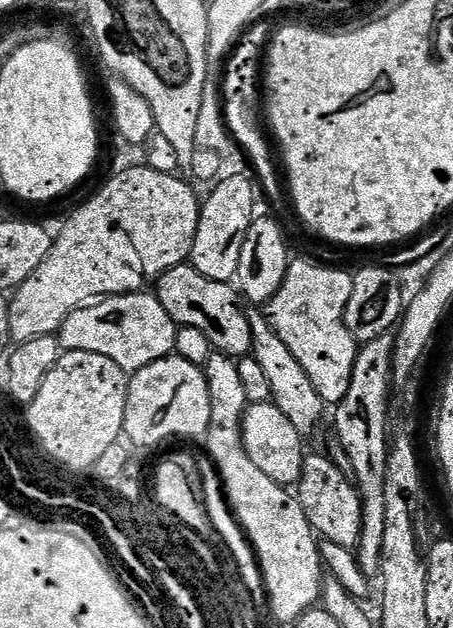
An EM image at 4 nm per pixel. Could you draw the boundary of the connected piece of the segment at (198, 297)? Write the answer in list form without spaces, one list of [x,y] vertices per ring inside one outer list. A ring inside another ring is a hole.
[[[186,263],[171,267],[171,271],[157,278],[155,296],[159,303],[163,303],[163,311],[171,315],[178,327],[195,327],[195,331],[203,331],[216,352],[226,353],[234,359],[252,354],[253,336],[249,313],[241,310],[242,298],[230,282],[207,279],[207,275],[199,275],[193,264]]]

